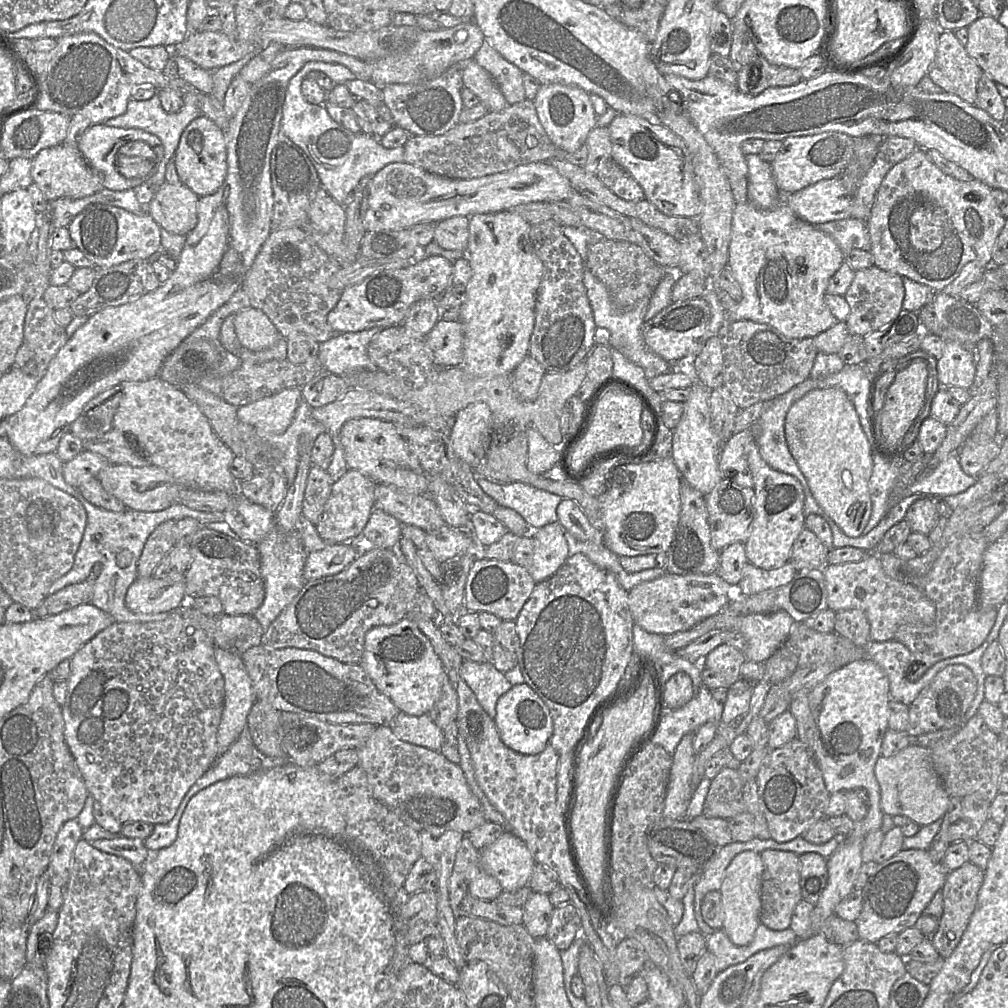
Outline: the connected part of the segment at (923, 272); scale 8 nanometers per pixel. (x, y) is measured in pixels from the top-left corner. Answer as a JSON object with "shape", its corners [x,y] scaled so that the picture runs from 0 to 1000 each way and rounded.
{"shape":[[[909,148],[900,157],[886,163],[875,179],[859,217],[863,235],[861,249],[866,254],[867,264],[934,290],[959,262],[984,263],[984,247],[998,216],[989,204],[984,187],[968,178],[956,181],[938,174],[921,159],[918,149]]]}

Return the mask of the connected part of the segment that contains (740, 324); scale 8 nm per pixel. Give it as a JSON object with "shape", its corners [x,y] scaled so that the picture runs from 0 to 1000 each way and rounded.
{"shape":[[[742,317],[721,318],[712,333],[717,348],[717,383],[734,406],[774,393],[804,375],[813,351],[807,335],[782,335],[764,322]]]}

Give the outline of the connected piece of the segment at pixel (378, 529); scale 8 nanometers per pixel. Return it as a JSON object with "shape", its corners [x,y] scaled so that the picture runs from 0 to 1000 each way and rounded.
{"shape":[[[370,505],[354,544],[360,549],[366,545],[391,545],[398,533],[398,518],[377,505]]]}

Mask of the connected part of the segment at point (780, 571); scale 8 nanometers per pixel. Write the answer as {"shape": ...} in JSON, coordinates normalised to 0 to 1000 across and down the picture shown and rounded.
{"shape":[[[784,558],[764,565],[741,559],[737,563],[732,581],[738,590],[751,589],[782,579],[791,568],[792,566]]]}

